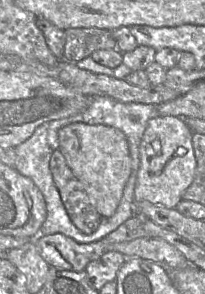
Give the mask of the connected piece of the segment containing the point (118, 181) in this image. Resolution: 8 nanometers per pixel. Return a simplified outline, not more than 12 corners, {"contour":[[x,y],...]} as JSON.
{"contour":[[76,122],[59,150],[102,217],[131,174],[124,133]]}

